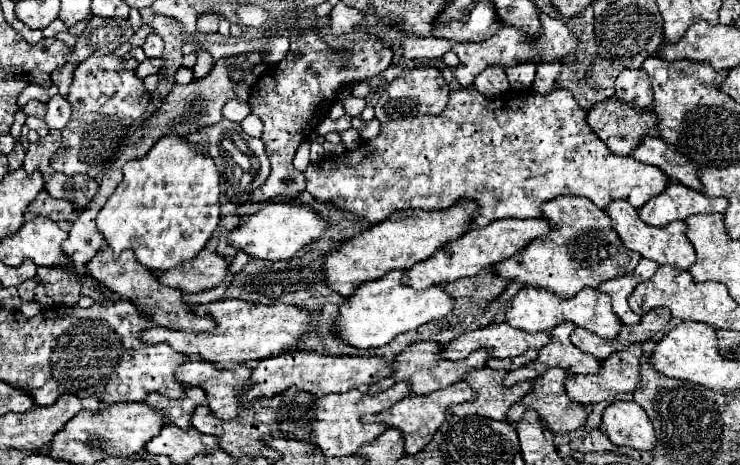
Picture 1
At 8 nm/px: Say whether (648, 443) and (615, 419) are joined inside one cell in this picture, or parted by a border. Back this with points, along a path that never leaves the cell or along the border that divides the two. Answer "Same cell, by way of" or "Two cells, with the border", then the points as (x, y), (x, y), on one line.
Same cell, by way of (640, 420)

